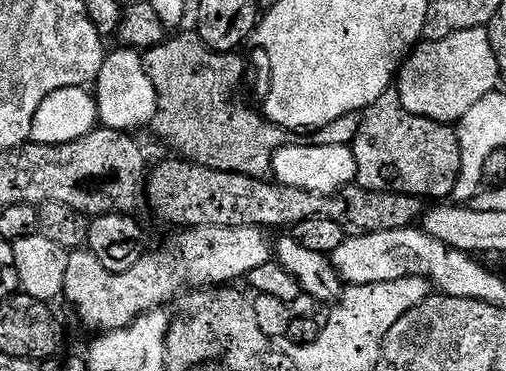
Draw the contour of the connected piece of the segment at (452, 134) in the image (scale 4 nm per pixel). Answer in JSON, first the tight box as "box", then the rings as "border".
{"box":[353,88,461,200],"border":[[[395,88],[387,90],[372,106],[362,111],[362,116],[361,128],[353,143],[358,185],[381,192],[413,194],[420,200],[450,199],[451,193],[455,191],[461,168],[459,135],[454,129],[448,128],[441,122],[432,122],[429,118],[416,118],[403,107],[398,89]]]}

